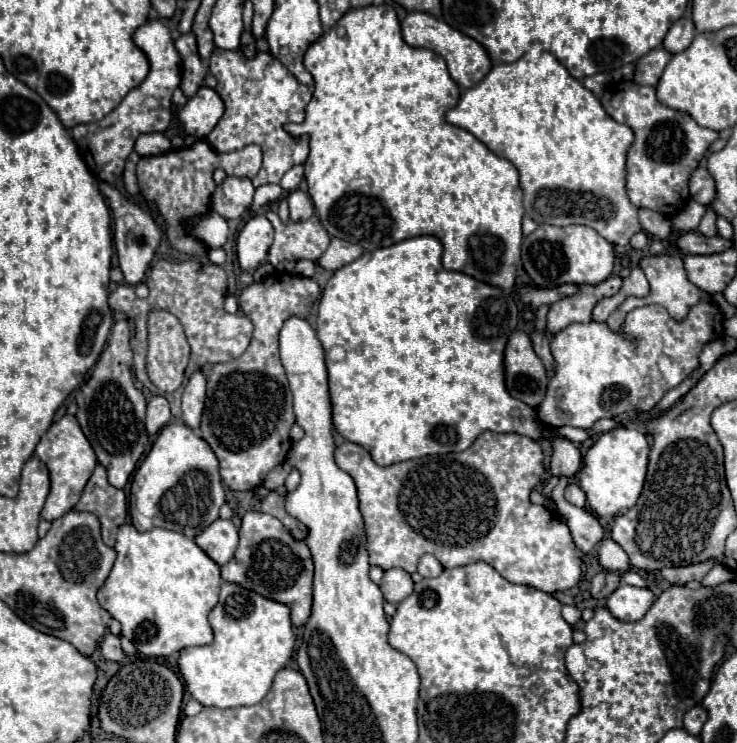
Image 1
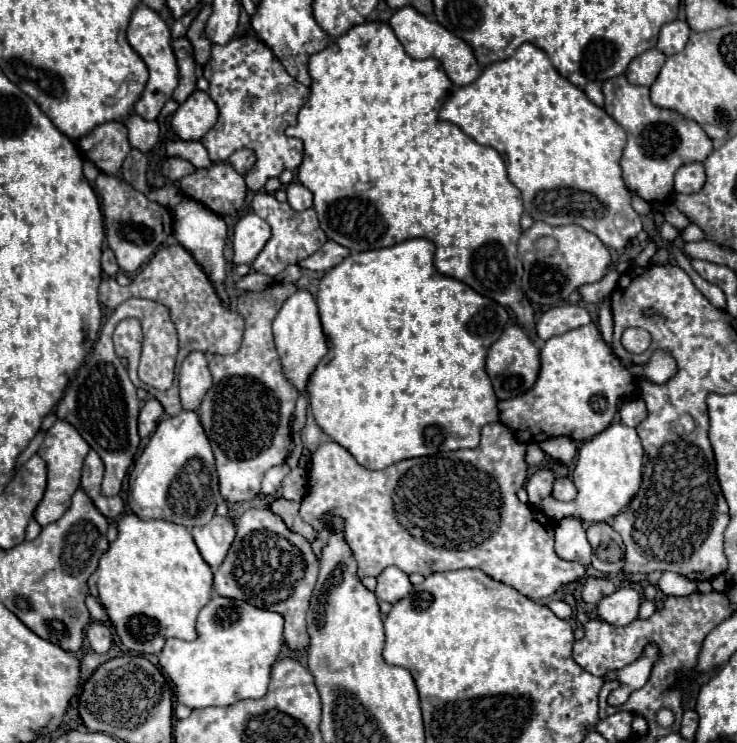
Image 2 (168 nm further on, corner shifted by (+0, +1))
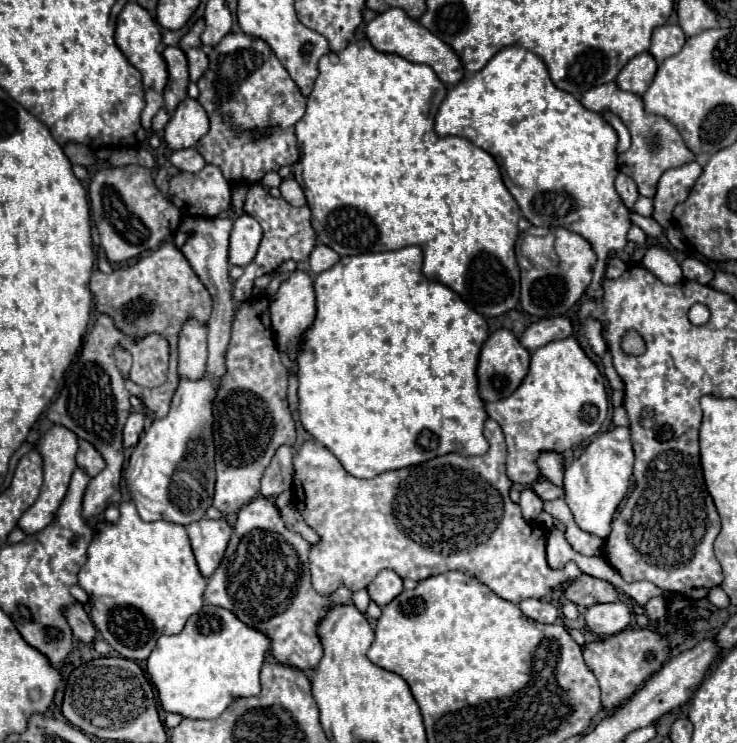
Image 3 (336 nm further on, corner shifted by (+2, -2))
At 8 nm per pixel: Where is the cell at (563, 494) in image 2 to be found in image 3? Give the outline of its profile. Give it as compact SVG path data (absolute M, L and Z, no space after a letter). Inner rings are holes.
M548 480L534 482L530 488L538 494L538 498L540 498L540 500L554 500L554 498L564 496L564 490L562 490L562 488L558 488L558 486L554 486L554 484L552 484L552 482L548 482Z

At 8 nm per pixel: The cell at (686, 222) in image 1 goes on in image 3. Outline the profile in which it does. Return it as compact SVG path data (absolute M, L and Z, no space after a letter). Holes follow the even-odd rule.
M652 246L642 258L642 264L664 284L678 284L682 280L680 264L662 246Z

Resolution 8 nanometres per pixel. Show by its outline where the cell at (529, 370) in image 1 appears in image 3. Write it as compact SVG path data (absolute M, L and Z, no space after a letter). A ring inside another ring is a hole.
M500 328L494 334L490 334L486 342L482 344L480 358L478 358L478 370L476 370L480 398L484 402L494 402L494 400L502 400L510 396L510 392L514 392L518 384L522 384L528 372L528 364L530 364L530 352L522 348L522 344L516 340L516 336L510 330Z

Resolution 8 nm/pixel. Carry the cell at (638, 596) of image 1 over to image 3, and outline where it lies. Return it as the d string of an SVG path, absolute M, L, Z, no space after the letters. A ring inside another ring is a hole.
M624 602L614 604L594 604L584 614L586 626L590 632L598 636L614 636L628 628L630 624L630 610Z

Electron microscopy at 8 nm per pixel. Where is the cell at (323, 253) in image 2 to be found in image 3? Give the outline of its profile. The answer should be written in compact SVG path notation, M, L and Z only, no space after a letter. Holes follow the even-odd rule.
M316 244L310 254L310 268L314 274L320 274L320 272L332 268L338 260L340 260L340 256L332 248L328 248L324 244Z

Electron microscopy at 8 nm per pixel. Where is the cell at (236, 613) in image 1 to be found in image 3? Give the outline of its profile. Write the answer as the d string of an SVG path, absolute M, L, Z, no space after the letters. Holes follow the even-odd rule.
M206 604L198 614L192 614L178 634L162 634L156 642L156 648L150 652L146 660L146 670L150 674L152 684L158 690L158 700L164 712L174 712L184 718L218 718L226 706L240 696L258 696L260 694L260 668L264 664L266 652L270 648L270 640L262 636L262 632L254 632L254 628L246 628L232 612L226 608L218 608Z

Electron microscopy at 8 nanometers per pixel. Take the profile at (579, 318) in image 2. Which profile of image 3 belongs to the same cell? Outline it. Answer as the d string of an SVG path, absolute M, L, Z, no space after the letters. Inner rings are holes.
M554 316L554 318L542 318L526 328L526 332L520 338L520 344L528 350L534 352L536 348L554 342L554 340L564 340L572 334L572 320L566 316Z

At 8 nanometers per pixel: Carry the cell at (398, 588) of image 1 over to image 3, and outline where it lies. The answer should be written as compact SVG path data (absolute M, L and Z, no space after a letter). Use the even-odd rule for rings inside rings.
M382 570L378 576L368 584L368 594L378 606L386 606L402 592L402 578L394 570Z

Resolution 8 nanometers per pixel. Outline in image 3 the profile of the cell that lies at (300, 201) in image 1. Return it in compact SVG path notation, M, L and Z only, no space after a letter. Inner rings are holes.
M284 178L282 184L280 184L280 192L282 192L282 198L294 206L304 206L306 204L306 198L304 198L304 190L302 186L294 180L294 178Z

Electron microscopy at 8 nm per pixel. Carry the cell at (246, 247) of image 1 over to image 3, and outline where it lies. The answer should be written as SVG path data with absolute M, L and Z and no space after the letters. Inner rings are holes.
M242 214L236 218L234 228L230 232L230 264L236 266L246 266L254 258L254 252L258 250L258 244L262 240L262 228L260 224L252 218Z

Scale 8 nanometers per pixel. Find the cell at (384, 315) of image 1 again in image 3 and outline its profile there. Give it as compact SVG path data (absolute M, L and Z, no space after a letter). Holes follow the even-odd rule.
M406 246L392 252L378 254L358 254L344 256L334 264L334 268L320 272L314 280L316 292L316 318L312 326L302 334L298 348L298 416L304 430L324 444L344 466L350 476L356 478L374 478L386 470L398 470L422 464L436 456L456 452L456 442L462 444L462 454L480 456L482 454L482 426L486 420L484 402L478 400L478 382L474 380L474 364L478 364L478 348L488 336L488 322L484 316L478 316L474 310L466 308L464 300L446 288L444 284L430 282L422 274L422 250L418 246Z

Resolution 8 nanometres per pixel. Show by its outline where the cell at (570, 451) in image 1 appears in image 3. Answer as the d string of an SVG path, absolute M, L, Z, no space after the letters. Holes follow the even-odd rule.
M526 488L522 494L520 494L520 508L522 508L522 516L528 520L528 522L534 522L538 518L538 514L542 512L542 500L538 500L538 496L534 496L534 492L530 492L530 488Z

